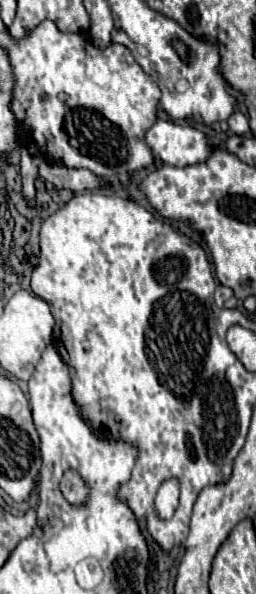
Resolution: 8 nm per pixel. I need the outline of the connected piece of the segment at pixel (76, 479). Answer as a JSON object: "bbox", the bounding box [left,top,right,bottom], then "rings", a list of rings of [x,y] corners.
{"bbox":[61,471,89,505],"rings":[[[67,471],[61,479],[61,493],[73,505],[83,505],[89,499],[89,485],[77,471]]]}

